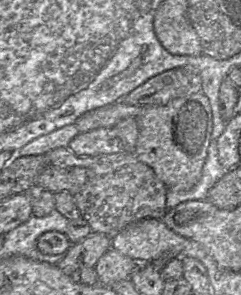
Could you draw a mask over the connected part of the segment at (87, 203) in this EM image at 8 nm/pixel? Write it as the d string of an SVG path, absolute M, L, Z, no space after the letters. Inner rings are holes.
M60 147L45 155L49 158L51 166L87 169L87 183L80 192L73 195L73 198L81 216L87 221L92 232L114 237L130 224L144 219L162 219L167 212L168 188L151 167L139 161L132 153L78 157L67 147Z

